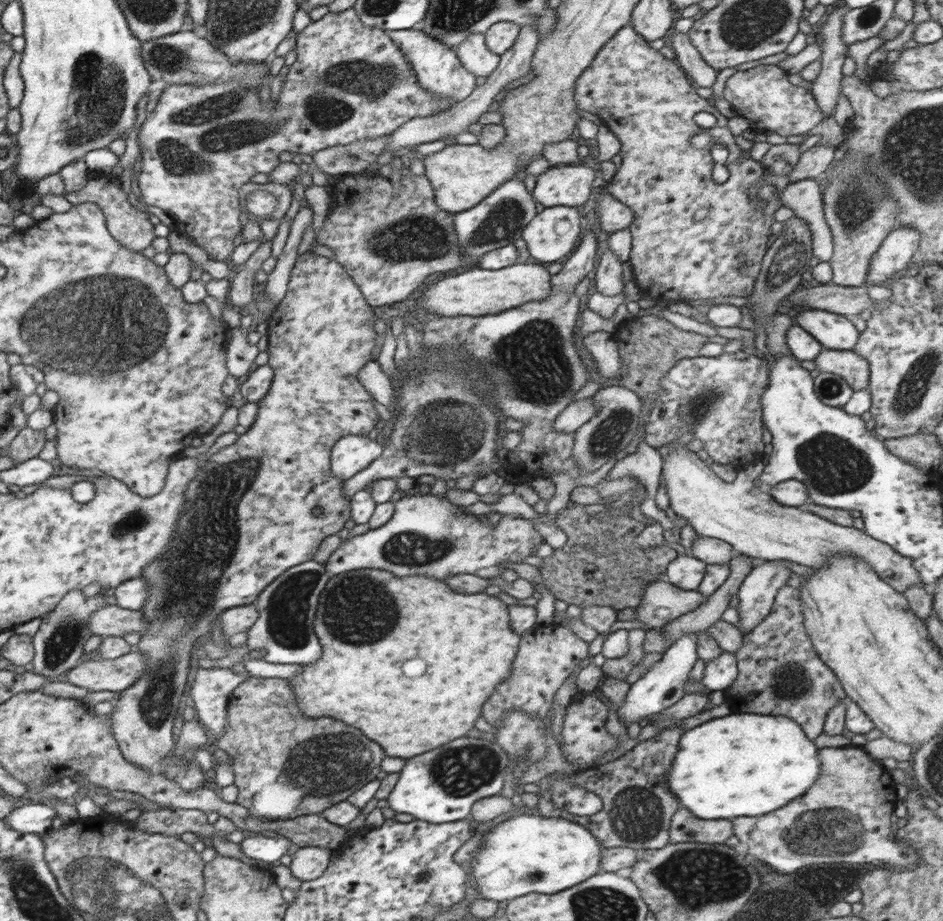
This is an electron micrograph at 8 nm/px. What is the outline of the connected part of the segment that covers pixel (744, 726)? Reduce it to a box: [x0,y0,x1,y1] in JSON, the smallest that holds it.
[667,713,820,820]

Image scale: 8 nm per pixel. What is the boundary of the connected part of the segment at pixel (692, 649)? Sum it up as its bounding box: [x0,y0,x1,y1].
[617,633,699,728]

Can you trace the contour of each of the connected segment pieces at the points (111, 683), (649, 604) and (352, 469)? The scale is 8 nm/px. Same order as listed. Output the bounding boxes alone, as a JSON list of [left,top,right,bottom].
[[66,650,146,692],[635,580,708,629],[330,435,383,480]]

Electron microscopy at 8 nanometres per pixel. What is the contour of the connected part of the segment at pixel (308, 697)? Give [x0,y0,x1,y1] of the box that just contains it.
[290,569,521,758]

